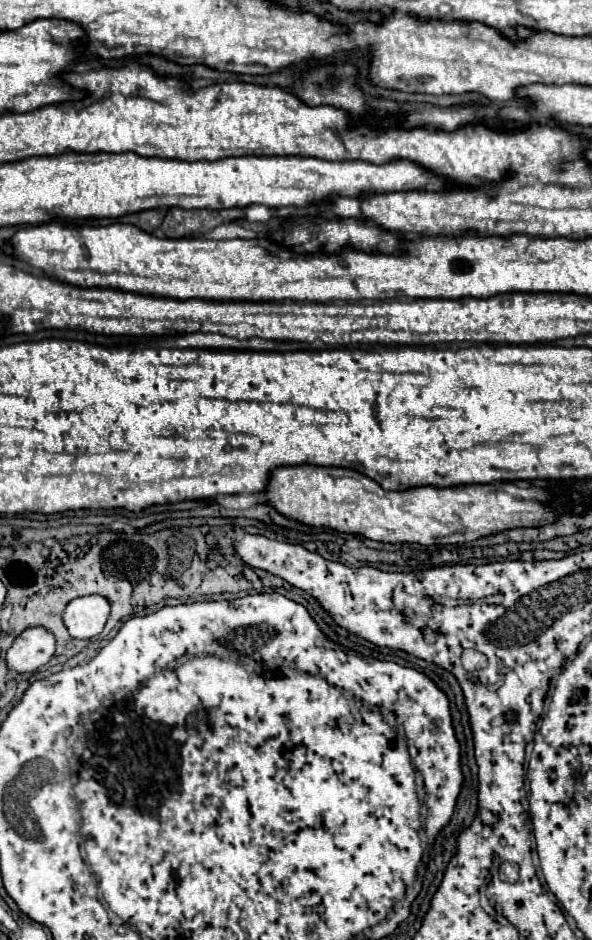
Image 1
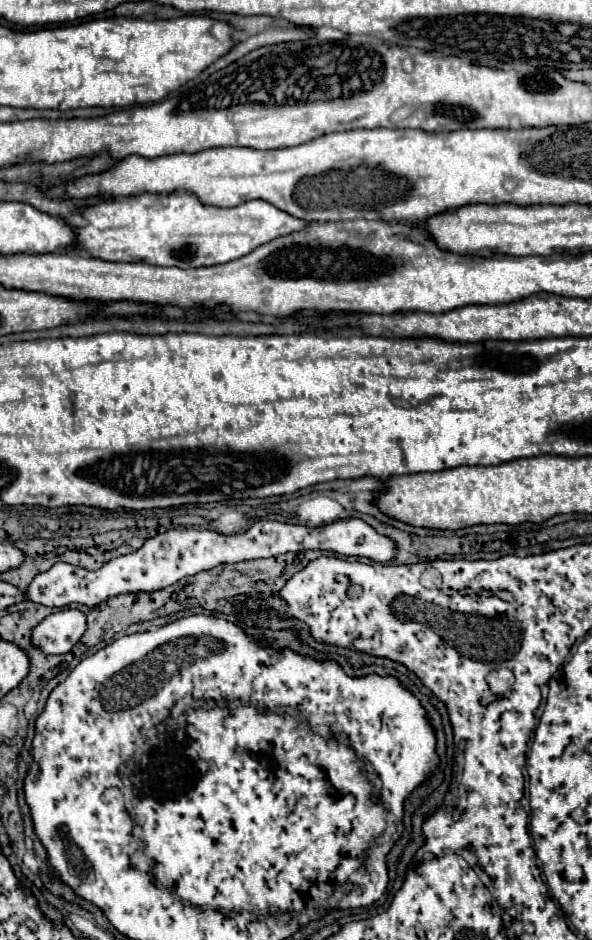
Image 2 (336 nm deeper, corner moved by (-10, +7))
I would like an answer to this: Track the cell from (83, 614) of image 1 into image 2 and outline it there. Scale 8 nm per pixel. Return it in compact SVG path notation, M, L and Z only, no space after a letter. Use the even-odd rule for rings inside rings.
M63 609L45 617L31 633L31 643L45 655L63 655L85 633L85 615L79 609Z

